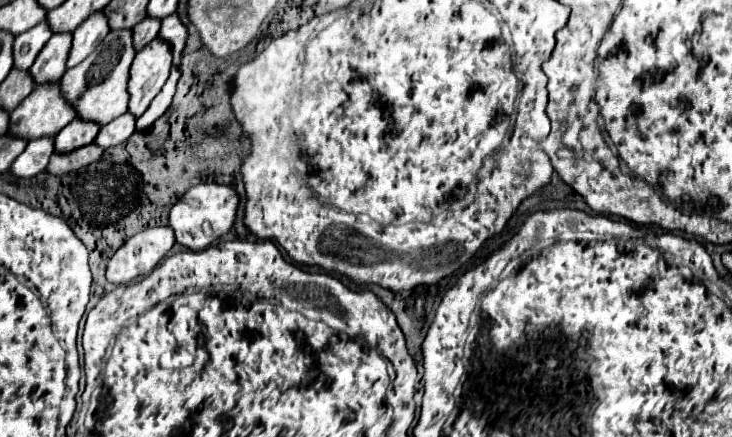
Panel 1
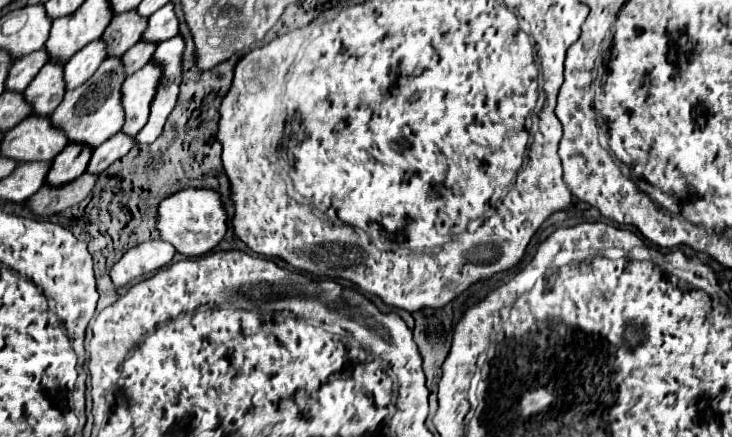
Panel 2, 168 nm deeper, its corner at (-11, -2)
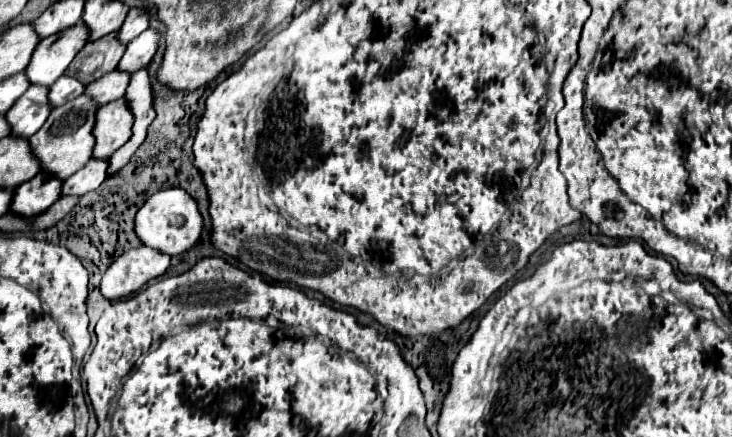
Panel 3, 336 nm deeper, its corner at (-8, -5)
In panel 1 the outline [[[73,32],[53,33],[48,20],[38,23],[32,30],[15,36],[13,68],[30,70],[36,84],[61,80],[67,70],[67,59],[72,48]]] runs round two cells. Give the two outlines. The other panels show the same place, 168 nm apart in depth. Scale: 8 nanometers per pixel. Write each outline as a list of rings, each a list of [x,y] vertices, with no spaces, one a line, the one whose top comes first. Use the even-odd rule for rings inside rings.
[[[48,20],[38,23],[32,30],[15,36],[13,44],[13,68],[29,70],[42,47],[52,37],[53,31]]]
[[[73,32],[52,34],[29,69],[36,84],[61,80],[67,70],[72,41]]]

